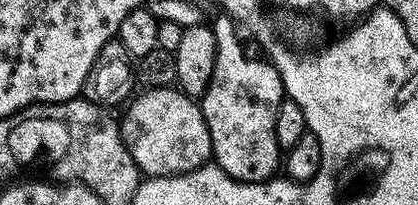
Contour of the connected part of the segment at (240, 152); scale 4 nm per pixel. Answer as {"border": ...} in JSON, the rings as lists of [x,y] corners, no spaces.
{"border":[[[225,16],[212,21],[217,39],[215,70],[199,103],[211,134],[217,167],[245,184],[263,184],[274,179],[283,164],[283,150],[275,136],[275,120],[285,96],[285,85],[272,63],[252,60],[241,49],[233,24],[234,21]]]}

